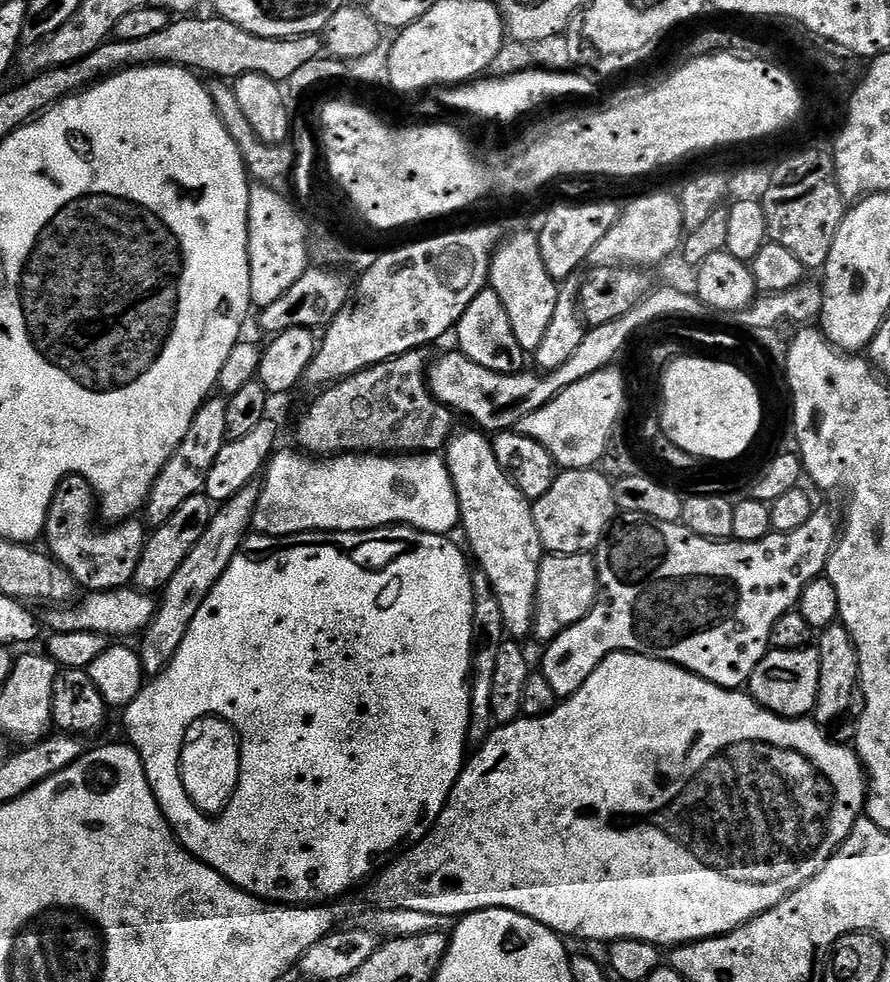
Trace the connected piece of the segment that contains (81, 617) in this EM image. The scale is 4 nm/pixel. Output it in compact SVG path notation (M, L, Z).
M135 586L119 588L113 592L89 592L83 598L84 601L81 599L71 606L49 607L45 611L48 613L42 616L43 623L47 627L49 624L52 632L97 632L99 636L109 638L135 637L143 633L145 626L152 621L158 603L155 595L142 592Z

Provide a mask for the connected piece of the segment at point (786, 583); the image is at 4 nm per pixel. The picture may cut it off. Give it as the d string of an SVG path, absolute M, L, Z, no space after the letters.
M820 507L813 511L810 522L806 522L806 526L801 526L799 530L793 530L790 534L778 534L772 531L769 536L758 542L742 542L734 539L707 540L686 530L684 525L679 522L675 524L658 522L648 516L639 516L638 514L627 514L623 518L617 519L608 529L607 536L596 547L594 553L600 589L590 614L586 614L586 618L582 622L574 622L569 628L564 628L562 634L558 634L558 638L547 641L545 648L548 649L544 652L544 665L542 665L546 682L550 682L554 694L558 698L567 698L574 695L583 686L586 678L590 678L593 670L610 654L637 652L640 656L652 656L656 660L667 660L670 664L677 664L678 667L685 668L686 671L701 676L702 679L710 681L711 684L717 684L720 688L743 689L747 685L750 674L754 674L754 666L758 666L758 662L762 662L764 655L770 651L768 643L770 642L770 630L774 630L774 622L778 622L778 618L782 618L782 614L793 611L799 605L802 590L806 590L806 586L811 580L819 580L825 575L828 559L832 549L836 546L841 531L842 520L838 512L832 508Z

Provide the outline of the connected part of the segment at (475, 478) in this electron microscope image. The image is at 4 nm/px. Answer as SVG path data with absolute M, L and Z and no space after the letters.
M471 430L471 431L472 432L457 431L455 435L453 435L452 439L448 441L446 447L443 449L443 452L442 452L444 461L446 462L446 466L448 467L448 470L450 472L450 478L452 479L452 482L454 484L454 490L456 491L456 497L458 498L458 506L460 507L460 524L462 525L462 529L464 528L465 538L468 539L469 545L467 544L467 547L470 549L470 552L471 552L470 547L472 547L473 553L471 552L471 555L474 557L474 560L475 560L474 555L476 555L476 560L478 563L480 563L480 564L477 564L479 571L482 571L486 574L486 578L488 579L488 581L490 582L490 586L494 590L494 598L498 598L498 606L502 606L502 618L504 619L505 633L507 633L507 635L512 638L521 638L520 636L524 636L524 635L527 637L529 633L531 633L532 631L532 619L534 618L534 610L536 609L536 590L538 586L538 570L540 569L540 563L542 563L542 561L544 560L546 553L545 553L544 547L542 546L542 542L538 538L538 530L534 527L534 518L532 517L531 503L529 502L529 500L527 500L526 497L524 497L523 494L521 494L520 491L517 490L517 488L514 486L514 482L510 482L510 478L506 478L506 474L502 474L502 466L498 466L498 458L494 458L494 450L492 449L491 439L489 439L489 437L485 435L483 431L480 431L480 430Z

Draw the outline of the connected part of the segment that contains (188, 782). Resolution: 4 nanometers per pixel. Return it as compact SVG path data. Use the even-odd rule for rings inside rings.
M200 712L188 728L184 728L184 740L180 740L180 760L176 760L176 776L180 776L180 784L184 784L184 792L216 792L216 800L220 800L220 812L200 812L200 816L208 816L208 820L224 820L224 812L232 808L232 800L236 800L236 791L244 784L244 736L240 736L240 728L224 716L224 712Z

